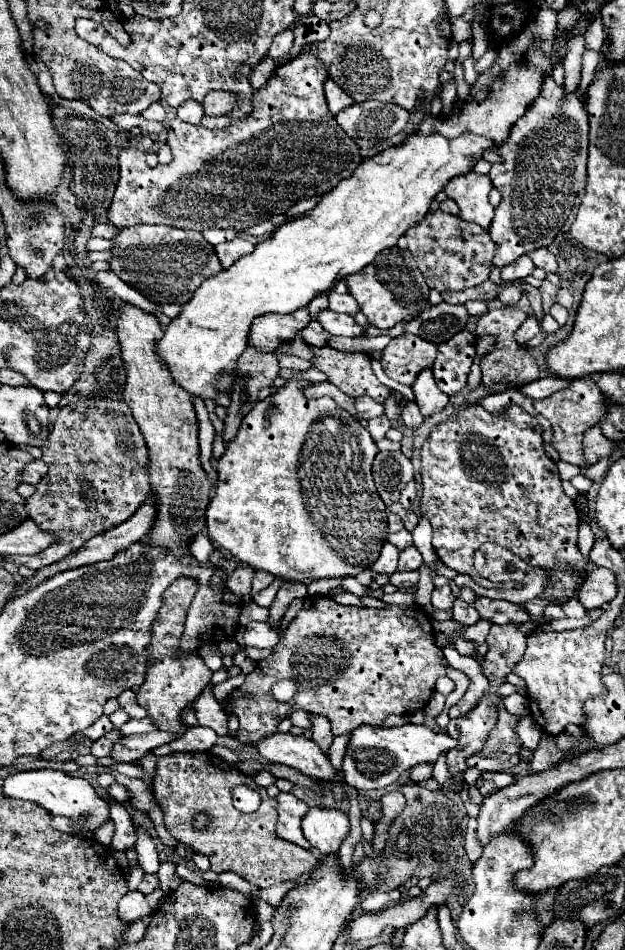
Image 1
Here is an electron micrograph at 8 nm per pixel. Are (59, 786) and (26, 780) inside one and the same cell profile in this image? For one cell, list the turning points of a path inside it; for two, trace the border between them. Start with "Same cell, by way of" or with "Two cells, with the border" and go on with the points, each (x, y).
Same cell, by way of (43, 781)

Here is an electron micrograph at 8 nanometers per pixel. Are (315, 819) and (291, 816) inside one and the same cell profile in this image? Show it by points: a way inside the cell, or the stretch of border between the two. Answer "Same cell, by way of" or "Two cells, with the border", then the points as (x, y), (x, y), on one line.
Two cells, with the border (310, 808), (303, 817), (302, 832), (313, 850)

